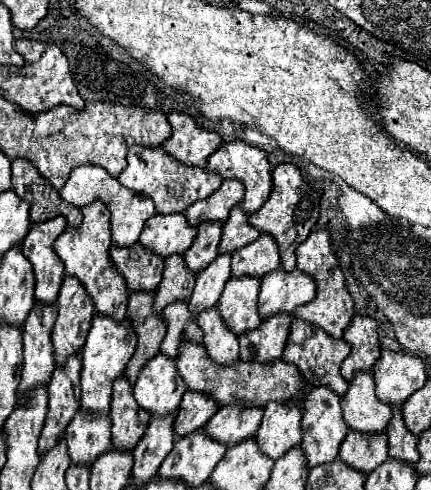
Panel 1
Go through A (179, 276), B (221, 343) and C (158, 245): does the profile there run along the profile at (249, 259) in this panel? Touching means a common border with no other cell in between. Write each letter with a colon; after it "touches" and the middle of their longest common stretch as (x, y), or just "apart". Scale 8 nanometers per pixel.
A: apart
B: apart
C: apart

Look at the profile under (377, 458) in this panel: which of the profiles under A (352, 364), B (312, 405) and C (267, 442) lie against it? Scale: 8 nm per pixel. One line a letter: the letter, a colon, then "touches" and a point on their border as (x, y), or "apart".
A: apart
B: touches (341, 443)
C: apart

